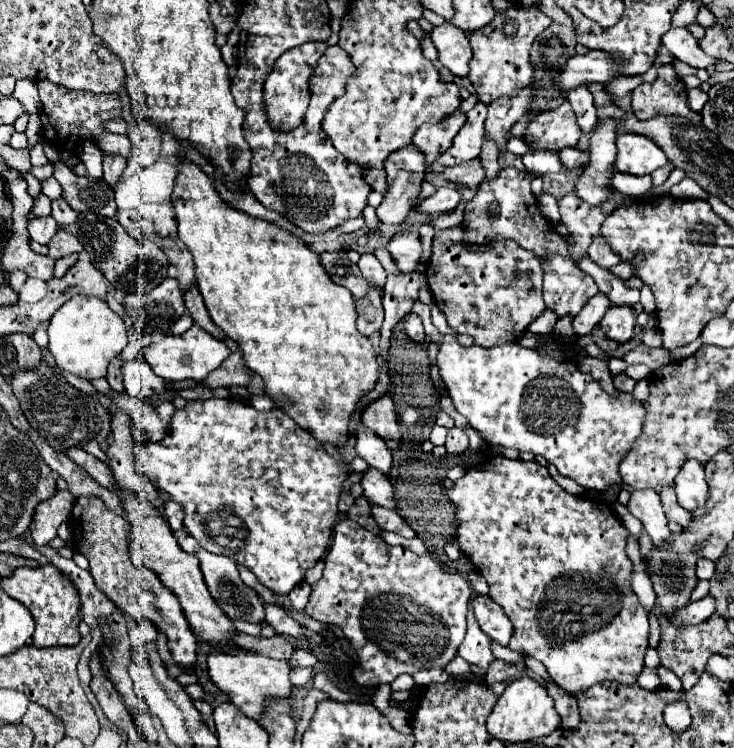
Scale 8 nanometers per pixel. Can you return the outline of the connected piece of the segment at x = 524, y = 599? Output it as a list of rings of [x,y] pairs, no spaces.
[[[491,456],[477,470],[471,468],[453,488],[445,490],[455,506],[455,540],[489,584],[489,598],[501,604],[513,624],[509,648],[537,658],[553,682],[569,694],[603,680],[635,684],[647,652],[647,612],[631,590],[633,564],[625,556],[627,532],[611,504],[565,492],[537,462]]]

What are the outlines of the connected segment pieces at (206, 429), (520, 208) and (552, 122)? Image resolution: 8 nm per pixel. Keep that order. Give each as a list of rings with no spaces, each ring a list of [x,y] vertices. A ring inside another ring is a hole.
[[[207,398],[207,400],[187,400],[185,408],[177,408],[171,422],[169,422],[169,430],[167,436],[159,442],[151,442],[151,440],[141,440],[135,442],[133,446],[133,456],[135,456],[135,468],[137,472],[149,480],[157,490],[165,492],[173,502],[177,502],[183,512],[183,528],[189,532],[189,536],[197,538],[197,542],[201,546],[205,546],[205,550],[215,552],[215,554],[223,554],[229,556],[231,560],[235,560],[237,564],[243,564],[245,568],[249,568],[257,580],[267,586],[273,594],[277,596],[287,596],[301,580],[305,570],[313,568],[323,556],[325,550],[329,548],[331,536],[333,536],[333,526],[337,520],[337,502],[339,502],[339,494],[343,490],[343,482],[349,476],[349,470],[343,466],[343,462],[331,454],[325,452],[323,444],[317,442],[307,430],[285,430],[281,424],[283,420],[291,420],[283,410],[269,410],[269,412],[259,412],[255,410],[249,402],[245,400],[235,400],[235,398]]]
[[[515,168],[501,170],[499,178],[491,182],[481,182],[473,200],[463,208],[463,228],[465,228],[465,246],[489,246],[495,240],[515,240],[521,248],[533,252],[543,266],[543,300],[549,310],[563,316],[575,316],[581,312],[585,302],[593,298],[599,290],[593,278],[583,274],[567,252],[567,242],[553,230],[553,226],[541,214],[535,196],[531,194],[529,172],[519,172]]]
[[[569,102],[551,112],[539,114],[527,128],[523,140],[531,150],[553,150],[577,146],[581,130],[575,122],[575,112]]]

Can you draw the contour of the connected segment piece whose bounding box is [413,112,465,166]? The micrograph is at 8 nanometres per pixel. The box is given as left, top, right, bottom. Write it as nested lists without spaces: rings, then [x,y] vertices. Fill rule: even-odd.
[[[455,112],[453,116],[441,120],[439,124],[425,124],[417,130],[417,134],[413,136],[413,144],[417,146],[417,150],[425,154],[427,166],[431,166],[435,158],[451,146],[455,134],[463,124],[465,124],[465,114]]]

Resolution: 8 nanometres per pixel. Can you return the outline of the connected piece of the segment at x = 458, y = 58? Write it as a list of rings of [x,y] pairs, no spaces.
[[[445,22],[431,32],[431,40],[439,50],[439,62],[449,68],[455,76],[465,78],[469,74],[471,46],[463,30]]]

